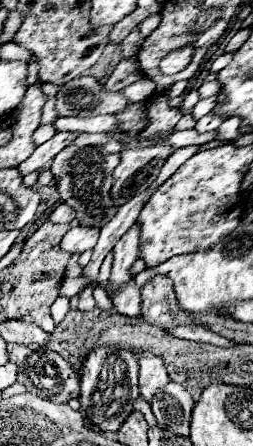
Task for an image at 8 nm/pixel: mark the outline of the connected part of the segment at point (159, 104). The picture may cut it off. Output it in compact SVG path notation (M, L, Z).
M163 94L161 98L147 100L147 112L151 114L151 124L141 132L141 138L151 136L151 134L167 134L175 128L175 124L181 120L183 112L179 108L173 108L167 104L167 96Z

